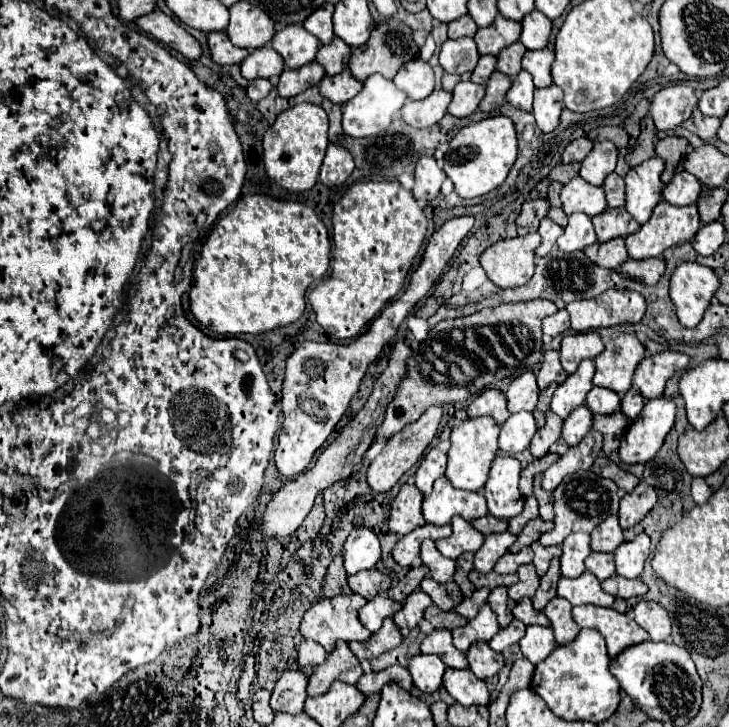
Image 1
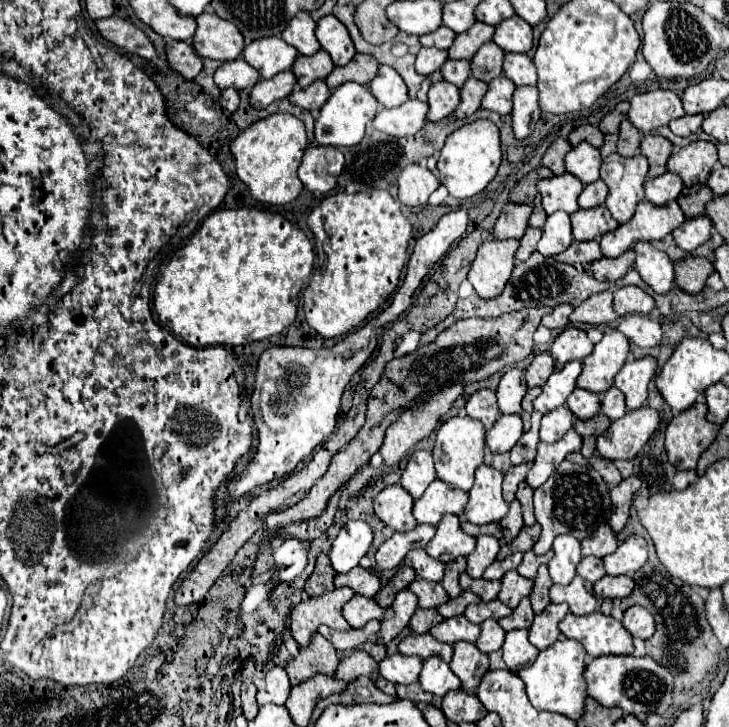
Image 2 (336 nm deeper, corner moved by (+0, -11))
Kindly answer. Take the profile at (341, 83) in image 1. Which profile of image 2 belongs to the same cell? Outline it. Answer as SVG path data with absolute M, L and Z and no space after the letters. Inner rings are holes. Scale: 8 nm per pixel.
M316 80L314 84L310 84L310 86L304 88L304 90L296 88L296 90L288 96L288 100L290 100L292 104L304 108L304 110L318 112L318 110L322 108L322 104L330 98L330 94L332 94L332 90L326 86L326 82L324 82L324 80Z

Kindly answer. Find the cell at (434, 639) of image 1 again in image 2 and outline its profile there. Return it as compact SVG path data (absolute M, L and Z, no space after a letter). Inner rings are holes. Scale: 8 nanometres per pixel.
M408 634L400 644L398 650L406 656L420 656L422 660L426 660L428 656L436 654L442 660L452 660L452 646L450 644L442 644L438 640L434 640L430 634Z

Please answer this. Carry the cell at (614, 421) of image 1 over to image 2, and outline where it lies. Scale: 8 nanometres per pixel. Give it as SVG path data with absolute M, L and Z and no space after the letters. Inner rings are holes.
M598 412L596 416L592 416L592 418L588 418L588 420L576 420L574 422L574 430L582 436L582 448L580 448L580 452L582 452L582 456L584 458L590 458L592 454L594 454L594 448L596 448L596 438L602 434L602 432L606 432L606 428L610 426L610 420L602 414L602 412Z

